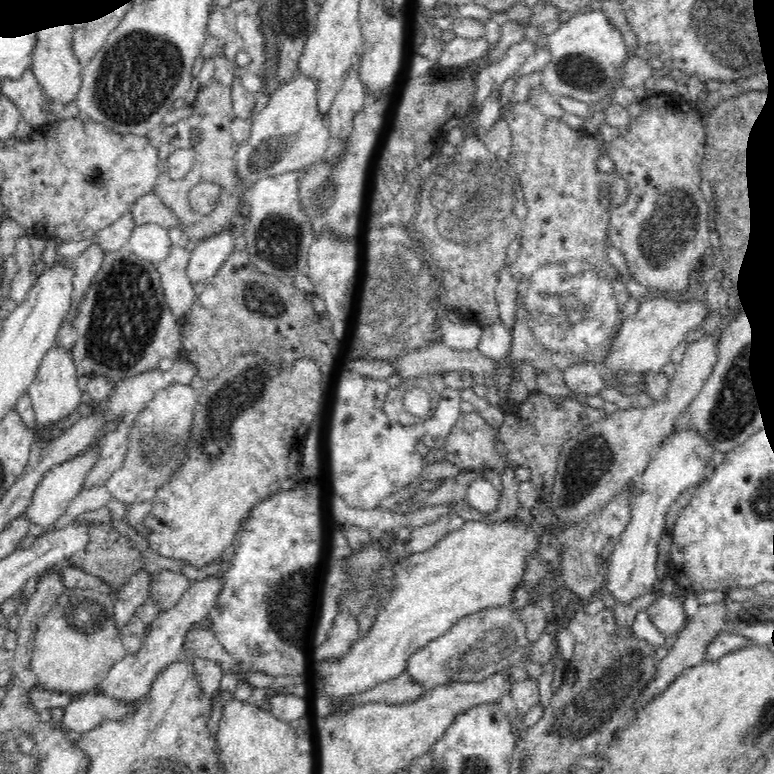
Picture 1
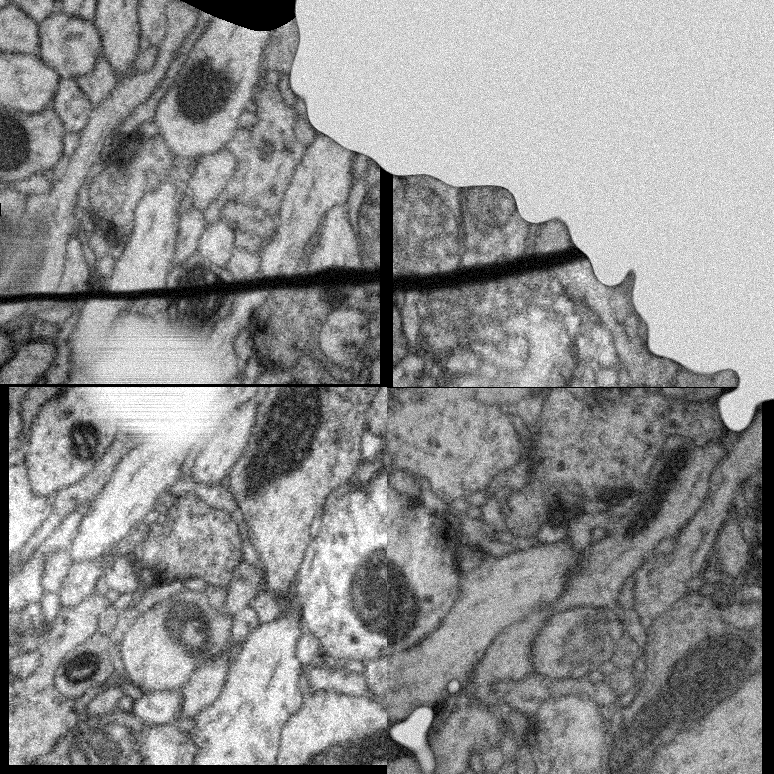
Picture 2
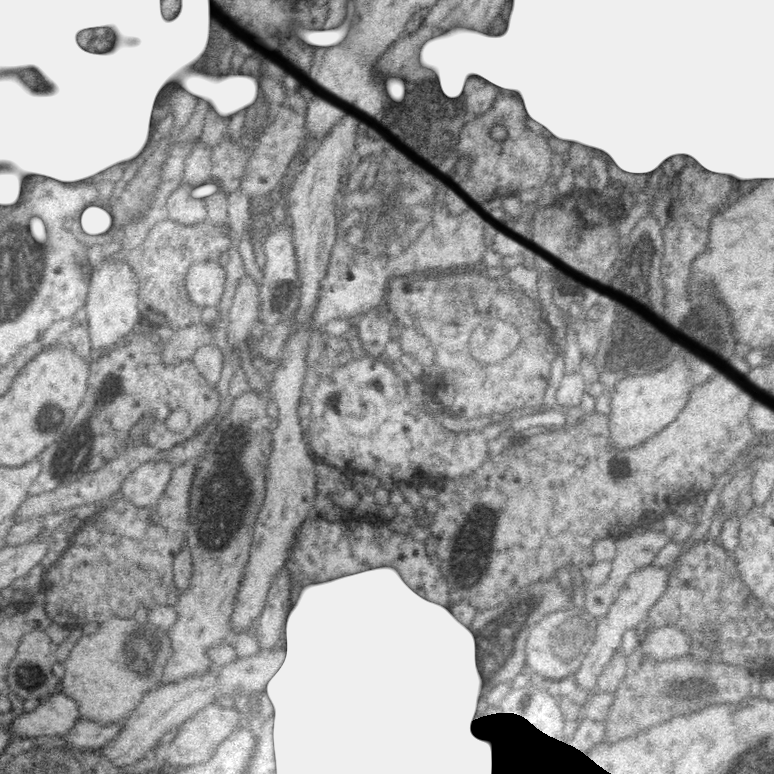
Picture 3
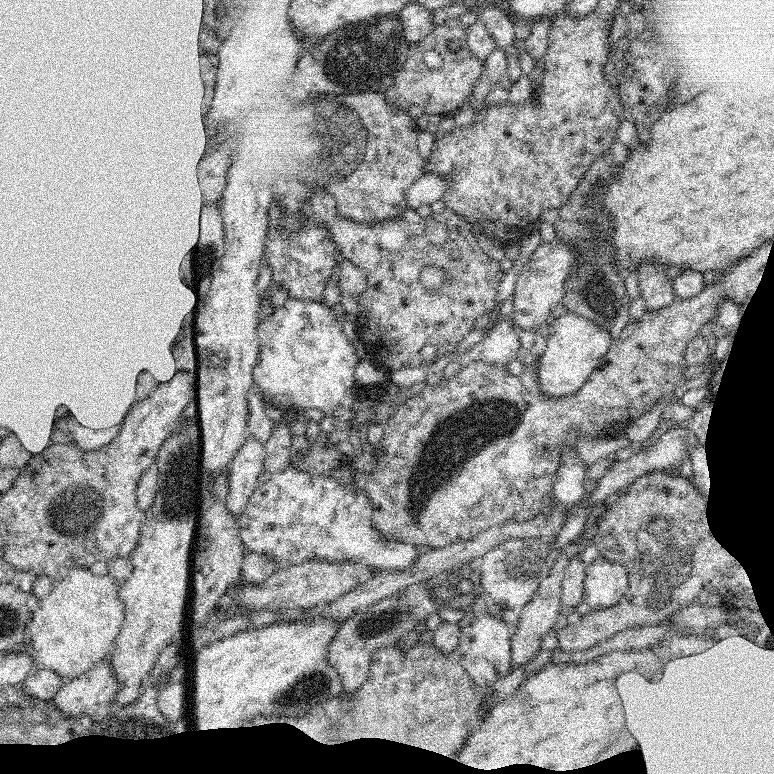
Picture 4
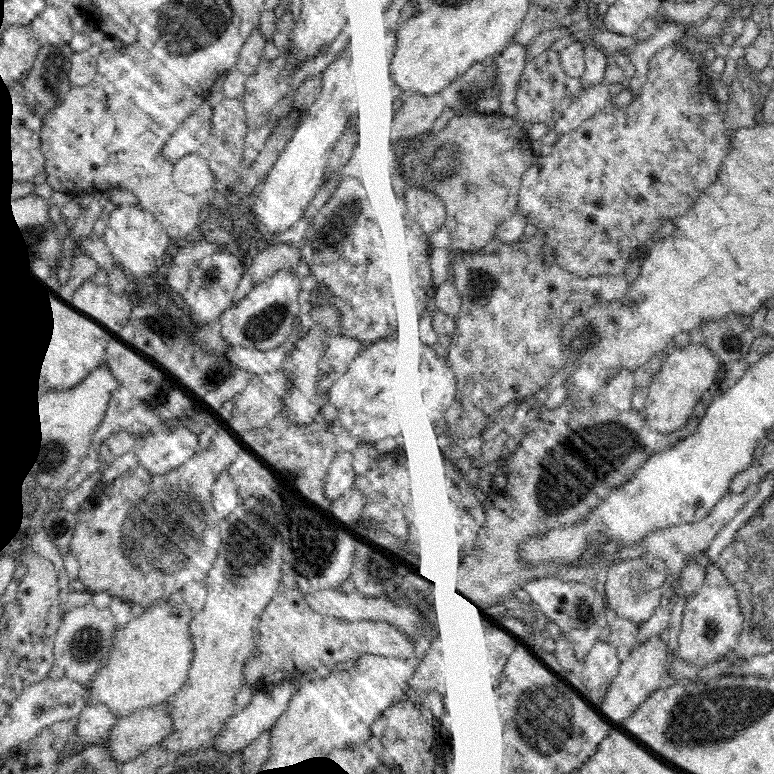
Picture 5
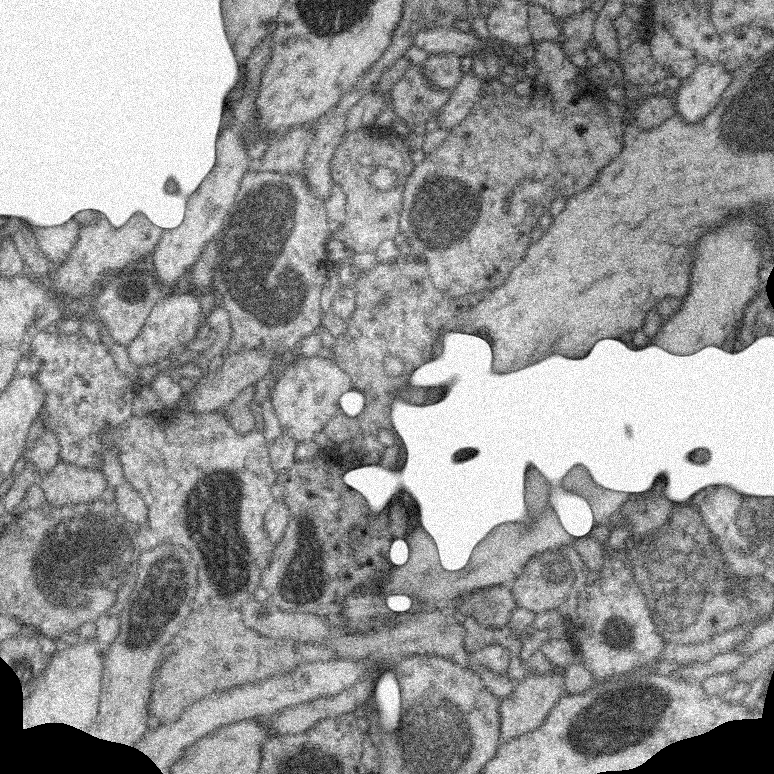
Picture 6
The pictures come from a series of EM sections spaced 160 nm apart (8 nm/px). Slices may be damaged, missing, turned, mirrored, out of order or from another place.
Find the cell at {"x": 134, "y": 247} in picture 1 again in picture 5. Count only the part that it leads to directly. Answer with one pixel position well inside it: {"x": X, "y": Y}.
{"x": 192, "y": 173}

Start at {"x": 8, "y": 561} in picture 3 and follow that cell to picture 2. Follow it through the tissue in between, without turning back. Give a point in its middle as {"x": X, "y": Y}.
{"x": 323, "y": 179}

